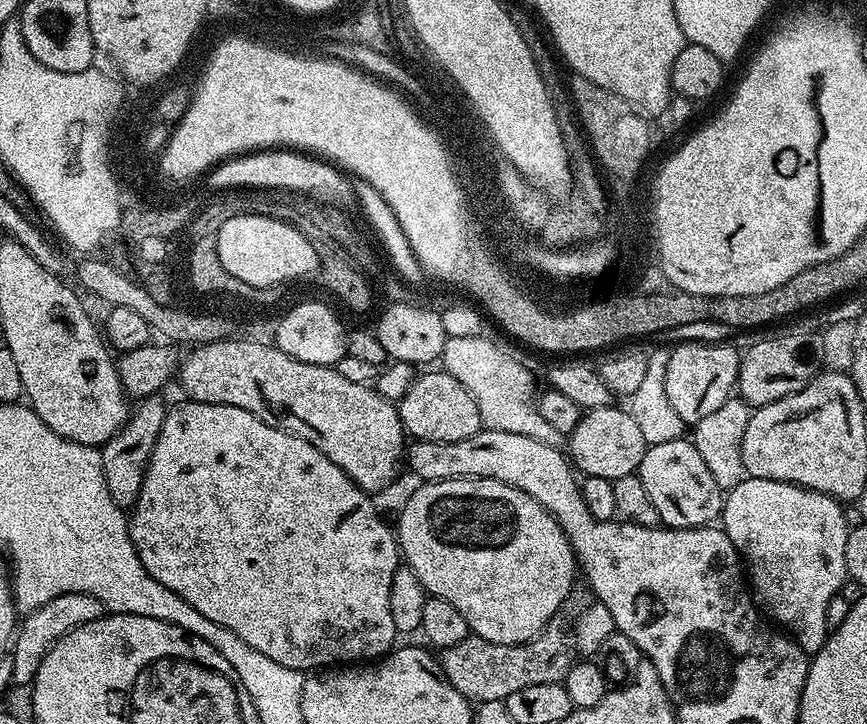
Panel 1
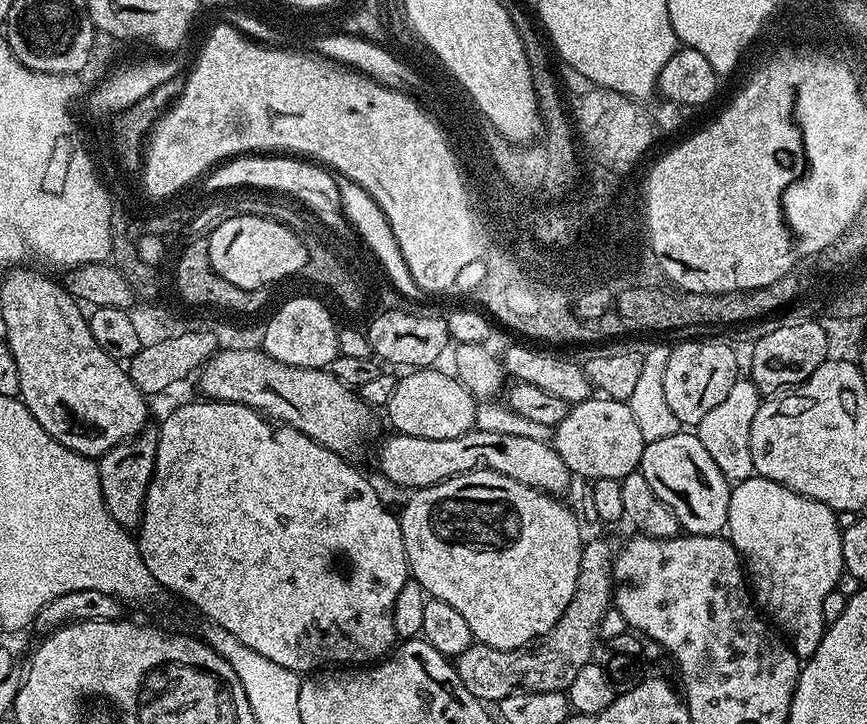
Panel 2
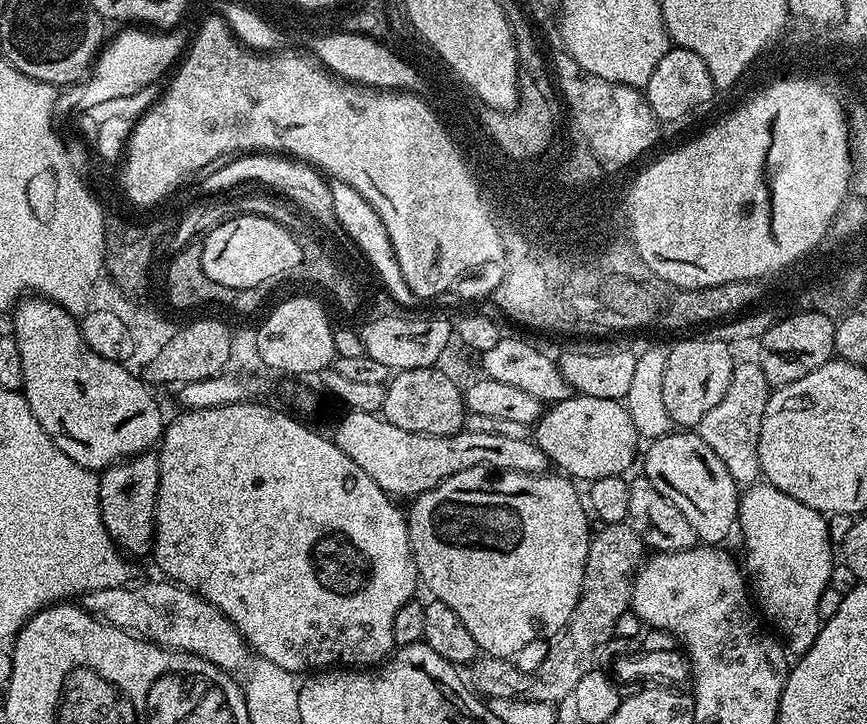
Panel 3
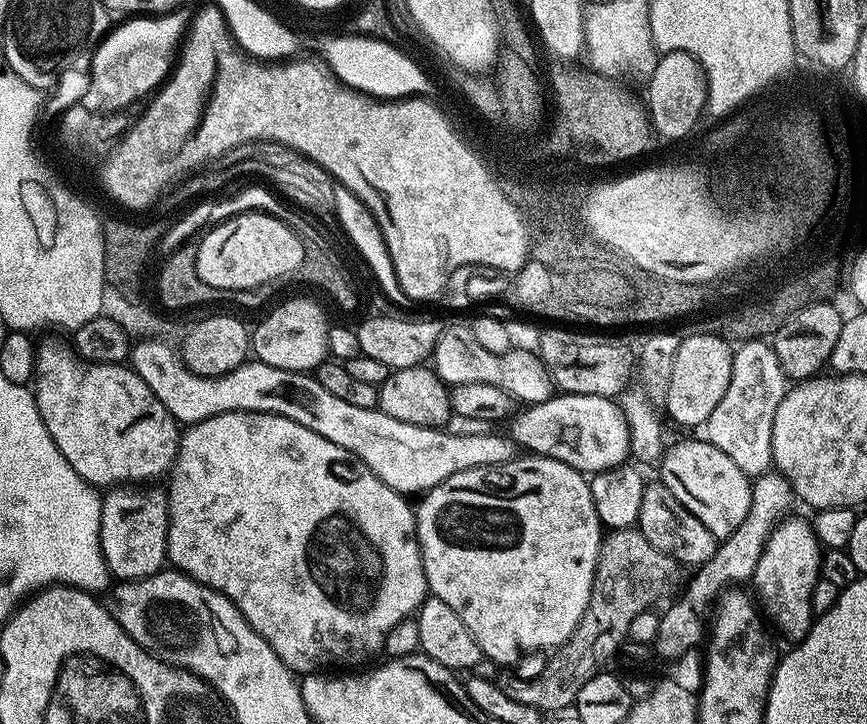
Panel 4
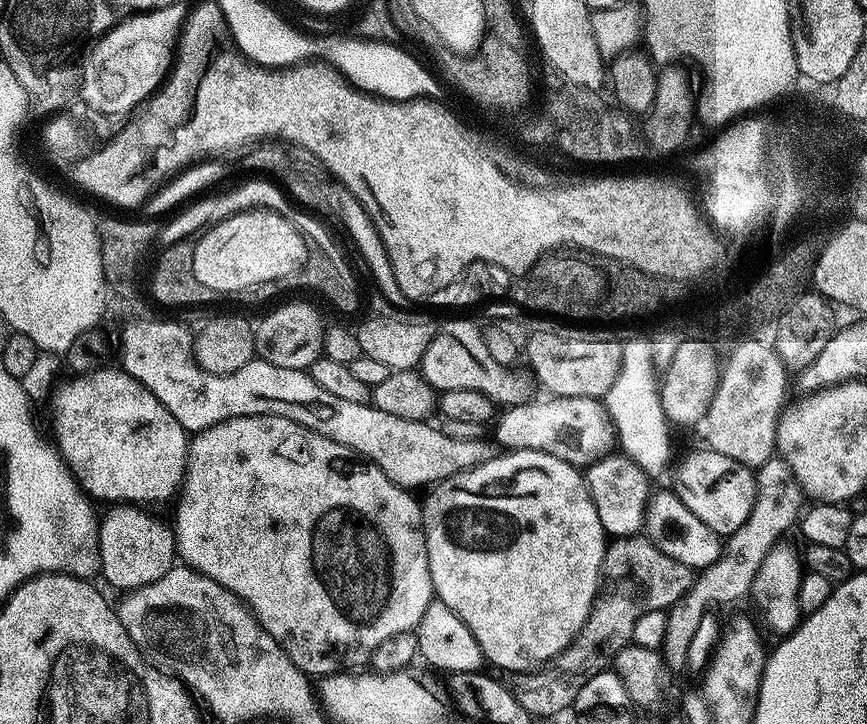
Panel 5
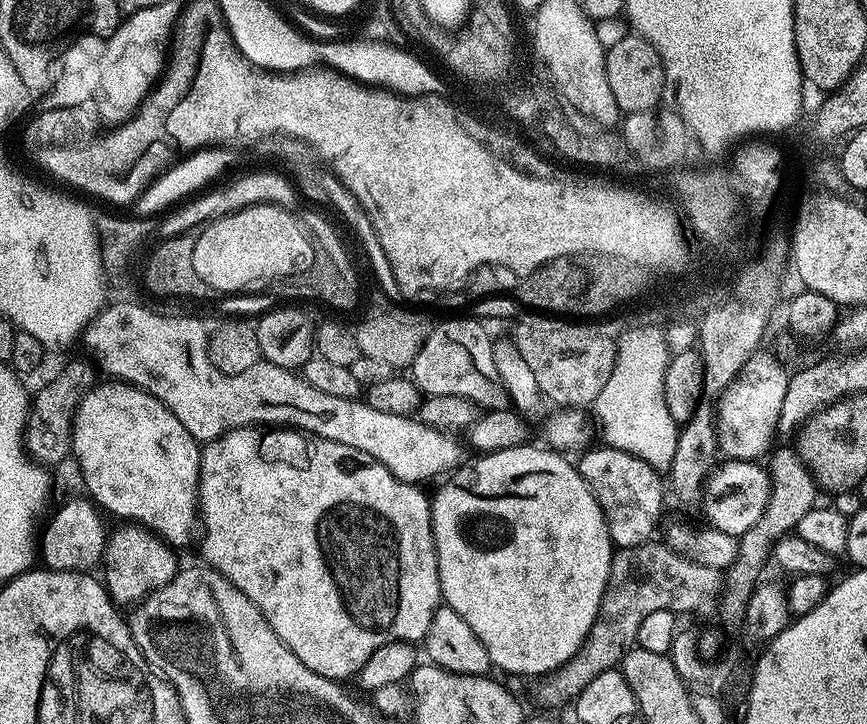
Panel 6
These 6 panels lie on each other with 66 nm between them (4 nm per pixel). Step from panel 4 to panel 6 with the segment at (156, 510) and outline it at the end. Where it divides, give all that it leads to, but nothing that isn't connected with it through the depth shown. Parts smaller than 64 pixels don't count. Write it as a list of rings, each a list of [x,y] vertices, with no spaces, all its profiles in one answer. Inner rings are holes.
[[[124,522],[121,528],[107,533],[102,557],[102,583],[117,605],[135,605],[175,578],[178,571],[173,545],[156,534],[153,529],[136,522]]]

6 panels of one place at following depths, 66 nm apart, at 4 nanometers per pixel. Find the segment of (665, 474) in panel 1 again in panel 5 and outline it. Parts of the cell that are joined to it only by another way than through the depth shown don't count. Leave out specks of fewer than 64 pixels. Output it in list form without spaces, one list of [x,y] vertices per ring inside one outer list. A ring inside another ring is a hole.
[[[700,446],[697,452],[675,461],[671,473],[672,484],[676,497],[683,507],[689,508],[694,515],[702,518],[710,530],[714,530],[721,538],[727,538],[750,518],[750,510],[756,501],[757,477],[753,469],[744,464],[734,462],[734,458],[726,458],[726,454],[713,452],[707,446]],[[676,468],[676,473],[675,472]]]

